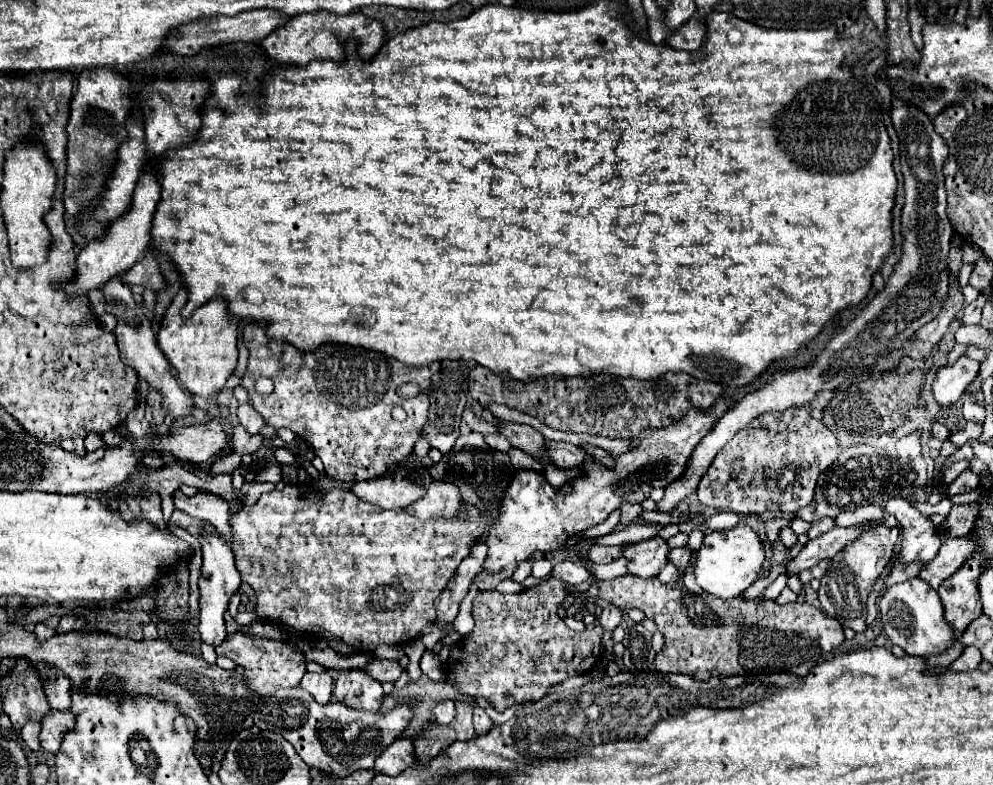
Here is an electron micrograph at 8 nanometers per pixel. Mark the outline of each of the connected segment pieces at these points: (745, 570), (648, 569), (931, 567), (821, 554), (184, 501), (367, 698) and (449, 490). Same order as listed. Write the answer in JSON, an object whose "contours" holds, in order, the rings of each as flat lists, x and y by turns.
{"contours":[[[737,525,725,531,707,533,697,553,695,577,703,591,713,593,721,599,741,597,761,575,765,563,765,545,761,537,749,525]],[[649,539,627,545,623,557,629,559,629,573,647,579,655,577,661,571,661,567,669,561,669,547,663,539]],[[965,535,961,539,945,537,937,557,925,565,925,569,919,573,919,579,927,581,933,589,937,589,975,553,975,549,977,549,977,541,971,539,971,535]],[[855,525,855,527,833,527,831,531,809,539,809,543,805,545,805,549,787,565,787,573,789,575,797,575,803,569,809,569,813,565,817,565,821,559,831,559,835,557,839,551,843,551,843,547,851,545,859,535,863,535,867,525]],[[177,489,173,493,173,503,175,503,175,509,185,511,185,513,189,513,195,519,207,521,221,535,231,537,229,505,221,497,217,497,213,493,203,493,203,491,199,491,195,497,187,497,187,495,181,493,181,489]],[[343,671,339,679,335,681,335,699,355,707,355,709,367,709,367,711,379,711,383,701,383,687,363,671]],[[433,481,427,489,427,495,417,503,409,505,405,511,421,521,427,521,437,517,451,519,457,515,457,509,459,509,459,489,453,483]]]}

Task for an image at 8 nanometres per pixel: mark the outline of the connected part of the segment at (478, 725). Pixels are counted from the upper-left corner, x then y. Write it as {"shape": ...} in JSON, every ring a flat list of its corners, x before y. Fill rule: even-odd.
{"shape":[[475,707,475,711,473,711,473,725,475,725,477,735,483,735,483,733,487,733,487,731,493,727,493,721,491,721,489,715,485,713,485,709]]}

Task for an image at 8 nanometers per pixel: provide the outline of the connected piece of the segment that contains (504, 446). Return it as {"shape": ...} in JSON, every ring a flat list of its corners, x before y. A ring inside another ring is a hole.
{"shape":[[501,433,485,435,485,439,487,439,487,443,489,443,491,447,495,447,495,449,499,449,499,451,503,451,503,453,507,453,507,451,511,449,511,443,509,443]]}

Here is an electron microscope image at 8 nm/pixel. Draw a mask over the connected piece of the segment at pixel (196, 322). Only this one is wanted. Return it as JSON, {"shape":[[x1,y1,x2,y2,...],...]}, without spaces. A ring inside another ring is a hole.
{"shape":[[179,291,163,317,161,329,157,333,157,343,169,363,175,367,185,389,199,397,211,397,225,387,227,377,237,367,237,329,241,319,231,315,227,311,227,301,219,297,195,309,189,317,181,317,179,311,185,303,187,293]]}

